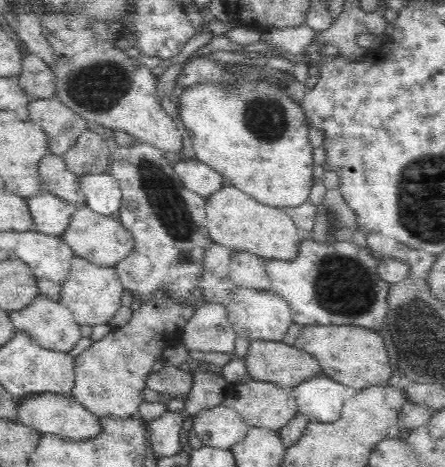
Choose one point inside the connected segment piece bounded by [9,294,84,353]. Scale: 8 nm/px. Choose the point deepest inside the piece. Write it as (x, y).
(50, 323)

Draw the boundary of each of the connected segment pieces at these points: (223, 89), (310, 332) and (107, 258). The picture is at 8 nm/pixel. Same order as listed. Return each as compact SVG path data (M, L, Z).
M253 77L249 81L229 85L195 84L183 89L177 108L177 115L180 116L193 144L194 156L224 174L228 178L227 183L254 197L258 202L273 207L300 206L308 201L314 184L313 152L308 137L310 125L301 103L296 103L275 80L256 81Z
M308 325L301 330L293 346L316 357L321 368L320 374L346 387L354 386L358 390L386 385L392 374L384 340L368 328Z
M86 206L78 207L60 238L68 244L75 256L85 258L101 267L113 267L120 260L124 260L135 245L132 233L122 226L116 215L104 216Z

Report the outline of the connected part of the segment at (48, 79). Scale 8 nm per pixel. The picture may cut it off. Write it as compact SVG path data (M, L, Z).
M29 53L23 58L18 85L29 101L50 100L55 97L55 74L51 67L44 64L42 58L34 53Z

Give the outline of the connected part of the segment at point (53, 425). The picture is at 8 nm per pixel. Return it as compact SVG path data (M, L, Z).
M54 393L34 394L19 400L17 409L17 422L28 425L43 434L58 434L58 436L64 436L66 440L84 441L90 440L102 432L99 416L92 414L69 396Z

